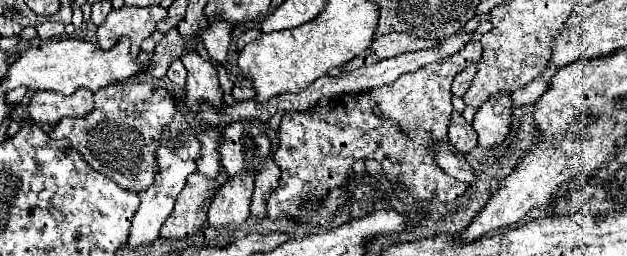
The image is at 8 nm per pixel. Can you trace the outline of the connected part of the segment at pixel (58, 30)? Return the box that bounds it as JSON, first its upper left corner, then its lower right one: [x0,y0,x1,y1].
[36,22,64,40]

